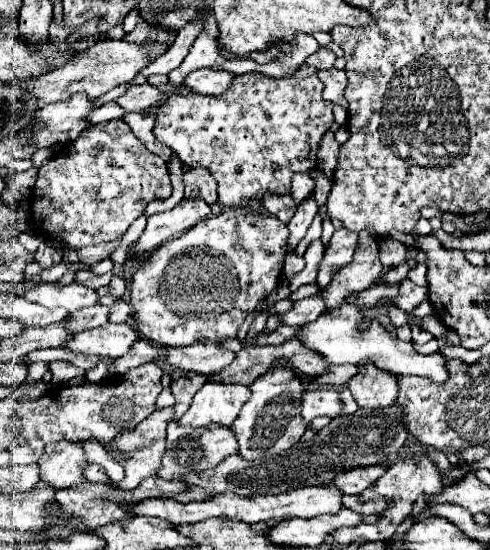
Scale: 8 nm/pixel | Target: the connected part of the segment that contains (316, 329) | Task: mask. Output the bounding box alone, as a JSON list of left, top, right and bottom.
[298,303,448,383]

